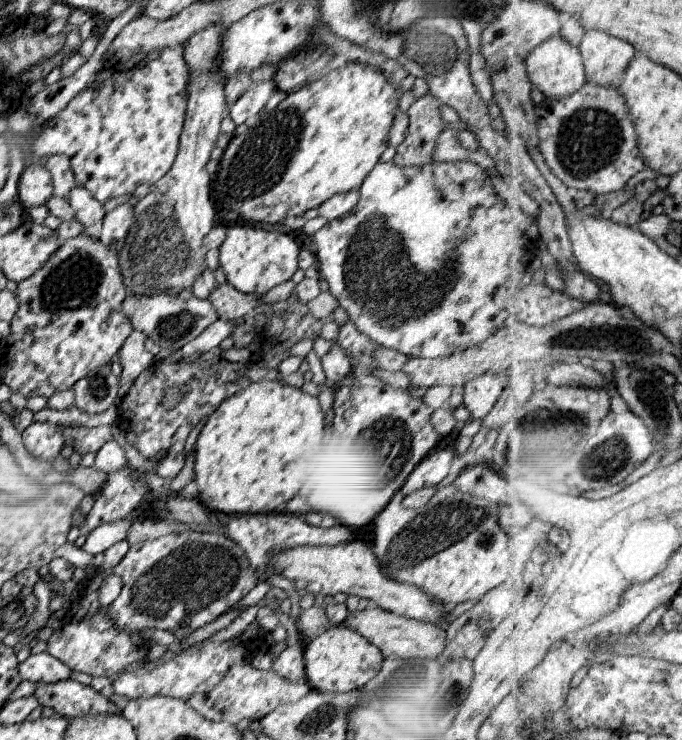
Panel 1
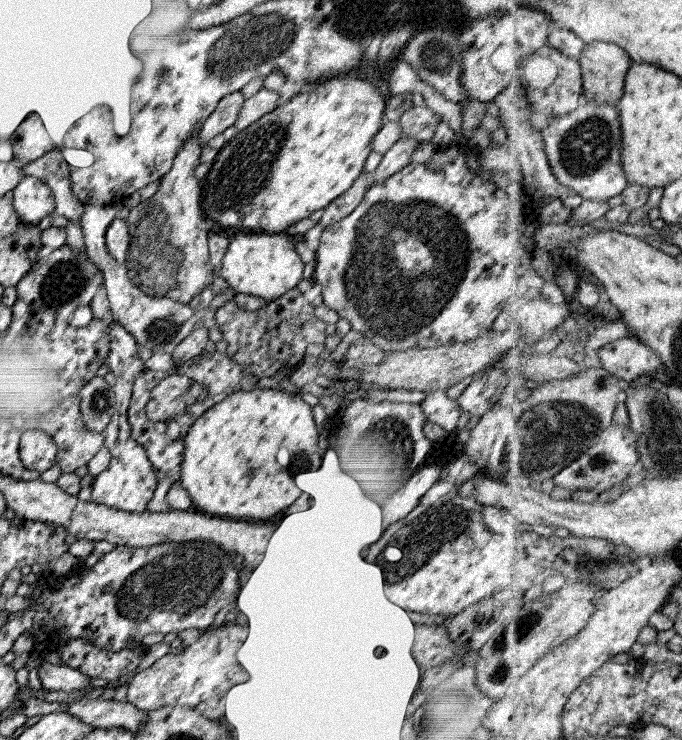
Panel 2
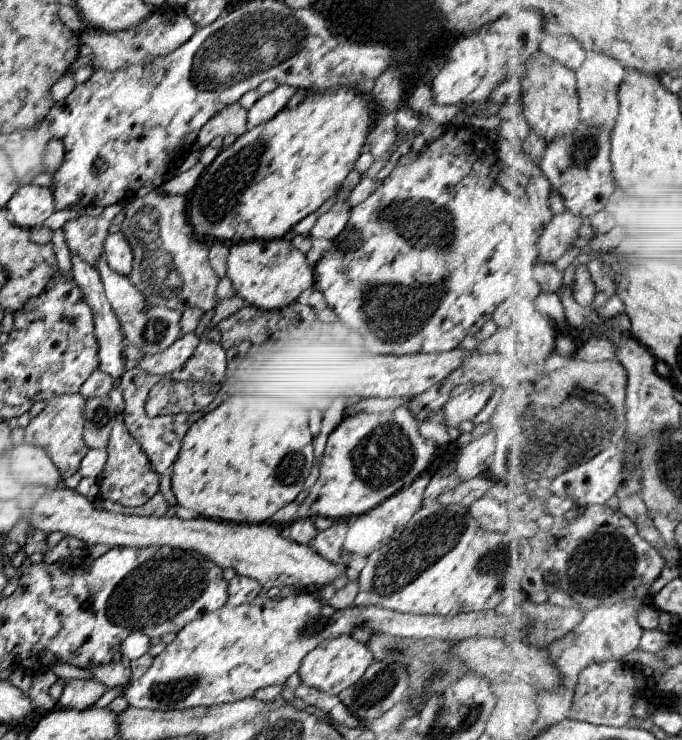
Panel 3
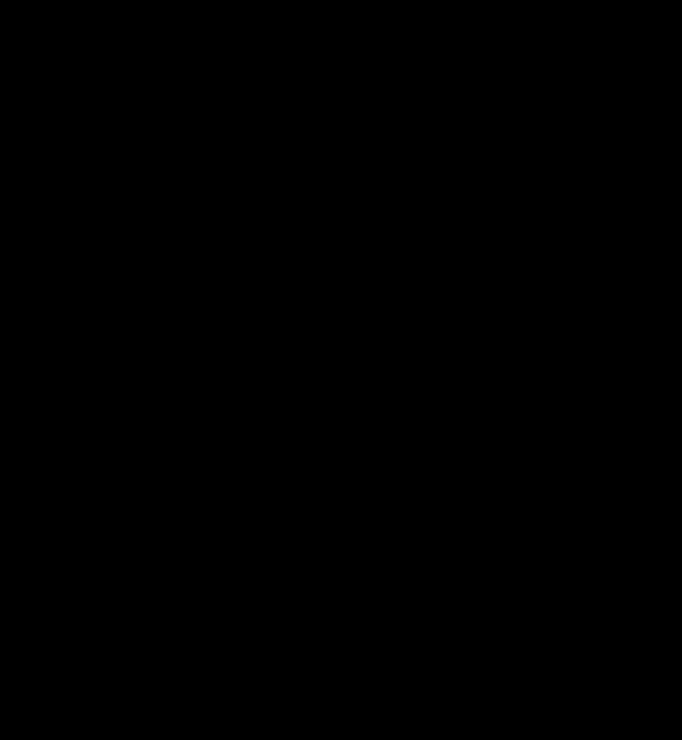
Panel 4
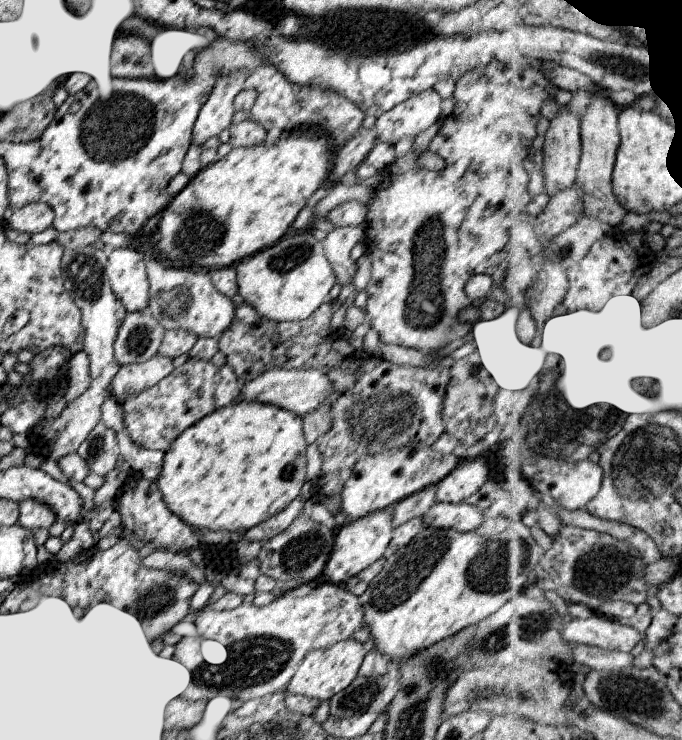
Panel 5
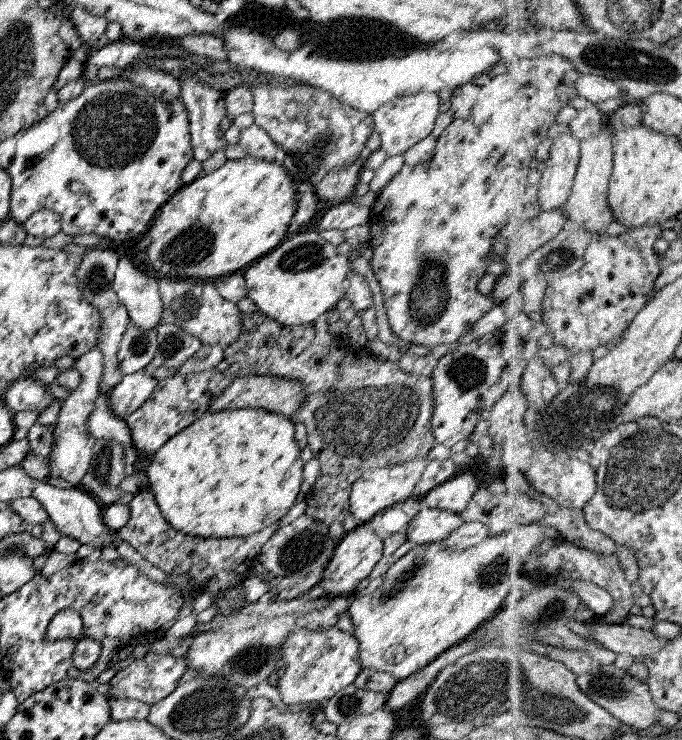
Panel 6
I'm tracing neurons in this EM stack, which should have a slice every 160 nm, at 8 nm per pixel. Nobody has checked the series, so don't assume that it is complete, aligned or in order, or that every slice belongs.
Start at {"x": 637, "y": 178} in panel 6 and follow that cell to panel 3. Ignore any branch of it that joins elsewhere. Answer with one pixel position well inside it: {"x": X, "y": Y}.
{"x": 654, "y": 150}

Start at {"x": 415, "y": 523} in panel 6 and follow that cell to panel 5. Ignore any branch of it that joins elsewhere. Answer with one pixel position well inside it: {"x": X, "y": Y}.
{"x": 463, "y": 517}

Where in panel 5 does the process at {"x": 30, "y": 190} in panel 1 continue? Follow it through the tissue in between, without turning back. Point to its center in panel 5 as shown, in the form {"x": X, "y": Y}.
{"x": 31, "y": 219}

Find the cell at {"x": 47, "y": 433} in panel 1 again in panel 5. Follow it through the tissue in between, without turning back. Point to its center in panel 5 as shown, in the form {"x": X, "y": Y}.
{"x": 17, "y": 484}

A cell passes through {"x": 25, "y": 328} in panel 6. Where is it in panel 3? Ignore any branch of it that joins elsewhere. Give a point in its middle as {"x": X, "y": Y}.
{"x": 29, "y": 268}

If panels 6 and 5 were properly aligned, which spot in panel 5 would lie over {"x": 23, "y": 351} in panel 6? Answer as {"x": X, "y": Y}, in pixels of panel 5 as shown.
{"x": 23, "y": 351}

